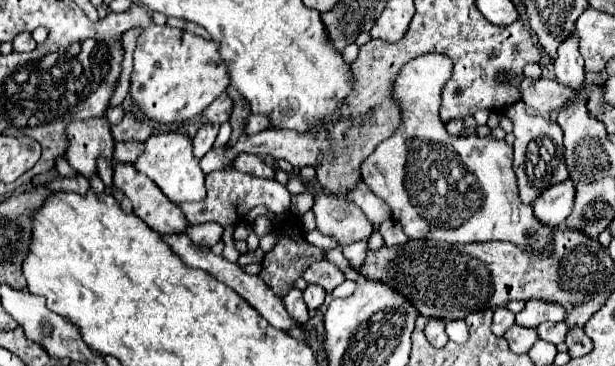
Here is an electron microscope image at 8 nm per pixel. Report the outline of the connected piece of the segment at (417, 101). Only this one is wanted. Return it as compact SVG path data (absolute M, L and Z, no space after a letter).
M431 52L431 54L423 54L423 56L417 56L415 60L407 62L405 68L401 70L397 82L395 82L395 98L399 100L401 104L401 110L403 110L403 124L397 128L395 136L383 140L375 152L365 160L365 164L361 166L361 174L363 174L363 182L375 192L375 196L379 196L383 202L387 202L393 210L393 218L397 222L401 222L403 226L403 232L409 236L409 238L429 238L429 240L437 240L437 242L451 242L451 244L469 244L469 242L491 242L491 240L507 240L507 242L513 242L521 248L535 248L535 250L549 250L549 242L551 242L551 228L545 228L535 216L533 216L533 208L531 206L525 206L521 204L519 196L517 196L517 182L515 182L515 172L511 168L511 152L513 148L509 144L505 144L505 140L495 140L491 136L487 138L479 138L479 136L459 136L459 138L453 138L447 134L445 130L445 124L441 122L439 118L439 102L441 102L441 92L445 88L445 84L449 82L449 78L453 76L453 60L445 54L437 54L437 52Z

